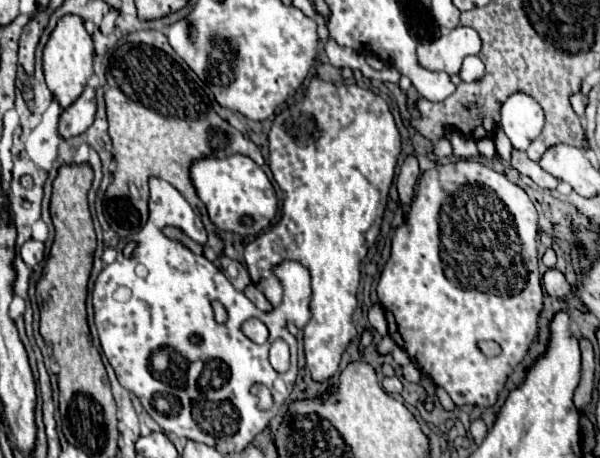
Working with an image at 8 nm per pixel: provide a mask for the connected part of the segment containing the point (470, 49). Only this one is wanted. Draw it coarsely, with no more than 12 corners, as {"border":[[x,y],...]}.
{"border":[[470,27],[416,47],[420,67],[456,75],[462,59],[478,55]]}

